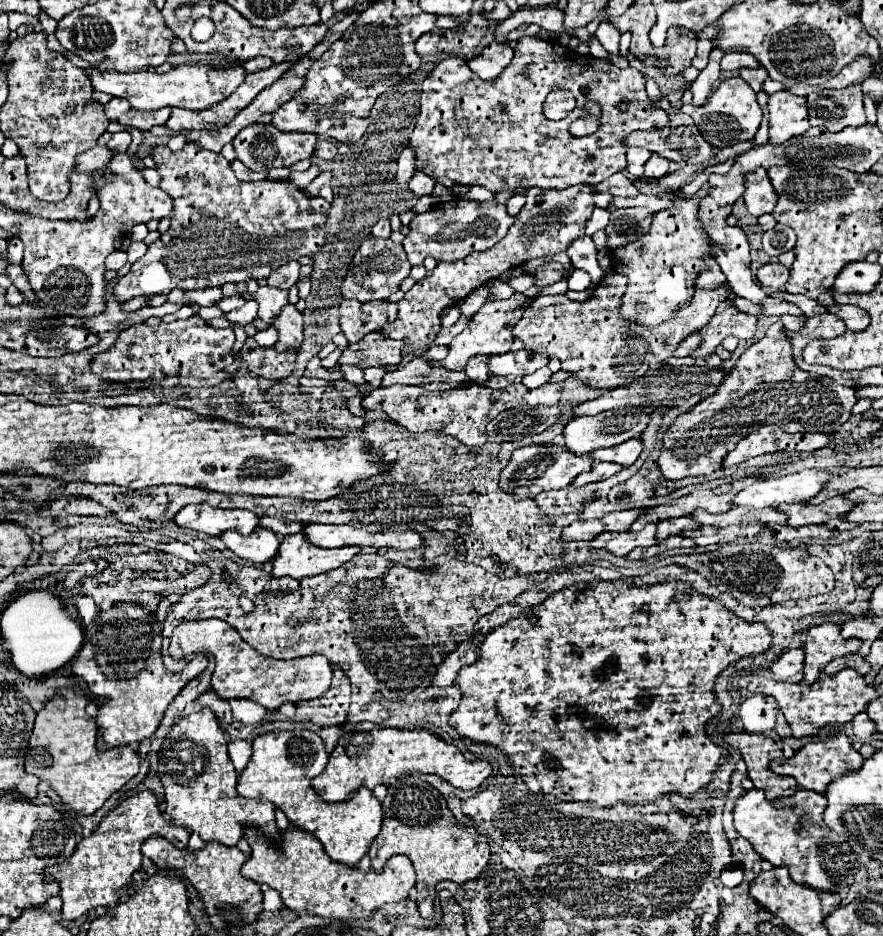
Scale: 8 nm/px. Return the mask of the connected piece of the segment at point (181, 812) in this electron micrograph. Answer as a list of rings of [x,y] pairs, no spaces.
[[[210,709],[186,715],[176,723],[166,735],[158,757],[158,775],[166,791],[166,813],[174,825],[184,825],[188,831],[198,833],[206,843],[218,841],[228,847],[234,847],[242,839],[246,827],[276,831],[274,841],[280,845],[280,833],[274,819],[276,807],[264,801],[248,801],[236,793],[238,775],[226,751],[224,731]]]

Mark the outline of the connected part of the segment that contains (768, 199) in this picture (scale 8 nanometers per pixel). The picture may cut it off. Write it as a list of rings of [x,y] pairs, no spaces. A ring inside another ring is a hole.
[[[756,169],[754,173],[748,173],[746,177],[746,193],[744,193],[744,201],[748,211],[754,217],[760,217],[764,213],[772,213],[776,203],[778,203],[778,195],[768,179],[766,169]]]

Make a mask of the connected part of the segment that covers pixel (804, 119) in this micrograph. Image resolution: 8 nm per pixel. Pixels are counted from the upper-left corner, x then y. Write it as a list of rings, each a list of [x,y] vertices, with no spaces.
[[[786,89],[768,97],[770,111],[770,141],[784,143],[794,135],[802,135],[810,129],[806,97],[798,97]]]

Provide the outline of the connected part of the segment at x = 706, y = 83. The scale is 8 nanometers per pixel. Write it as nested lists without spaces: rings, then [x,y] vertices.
[[[712,49],[710,53],[710,61],[706,65],[706,69],[700,71],[700,75],[690,83],[690,91],[692,91],[692,105],[704,105],[708,95],[712,93],[712,85],[714,81],[720,77],[720,59],[722,59],[722,51],[720,49]]]

